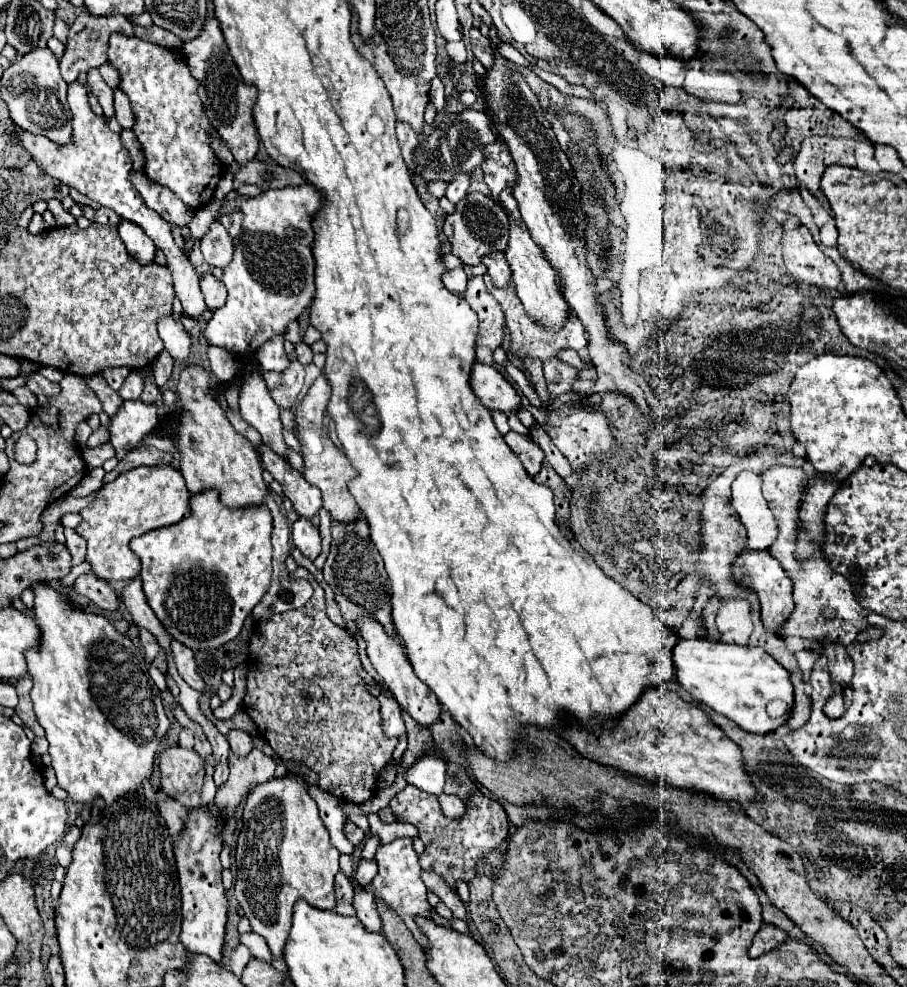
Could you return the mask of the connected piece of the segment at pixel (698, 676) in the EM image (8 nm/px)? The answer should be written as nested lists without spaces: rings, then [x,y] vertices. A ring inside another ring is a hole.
[[[678,638],[674,648],[674,666],[680,686],[700,704],[706,704],[714,712],[734,720],[742,730],[754,734],[768,734],[782,726],[788,716],[772,720],[766,712],[766,704],[772,700],[784,700],[792,708],[792,684],[788,672],[762,648],[710,642],[706,638]]]

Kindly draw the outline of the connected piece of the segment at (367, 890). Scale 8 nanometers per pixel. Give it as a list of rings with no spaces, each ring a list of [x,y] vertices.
[[[396,838],[390,844],[378,846],[376,850],[376,860],[378,860],[378,876],[372,880],[370,886],[364,886],[362,890],[358,890],[354,894],[354,908],[356,908],[356,916],[358,920],[366,926],[366,930],[370,932],[380,932],[382,930],[382,922],[380,916],[376,912],[376,904],[374,898],[382,898],[402,920],[404,924],[410,928],[410,932],[414,934],[416,942],[426,948],[426,936],[420,932],[420,928],[416,926],[416,918],[428,918],[432,920],[432,912],[434,908],[428,904],[428,888],[422,882],[422,868],[418,864],[418,854],[412,848],[412,838]]]

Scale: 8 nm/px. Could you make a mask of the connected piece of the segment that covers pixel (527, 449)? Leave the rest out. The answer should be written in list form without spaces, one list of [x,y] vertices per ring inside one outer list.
[[[508,432],[504,436],[506,444],[518,454],[524,470],[530,474],[530,476],[536,476],[542,468],[542,460],[544,460],[544,452],[528,438],[528,436],[522,436],[522,434],[516,434],[516,432]]]

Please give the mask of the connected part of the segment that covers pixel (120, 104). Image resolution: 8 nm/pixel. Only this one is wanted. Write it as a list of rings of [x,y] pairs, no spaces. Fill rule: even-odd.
[[[120,88],[114,90],[114,116],[116,116],[116,120],[120,122],[122,128],[130,130],[134,126],[134,116],[132,116],[128,98],[120,92]]]

